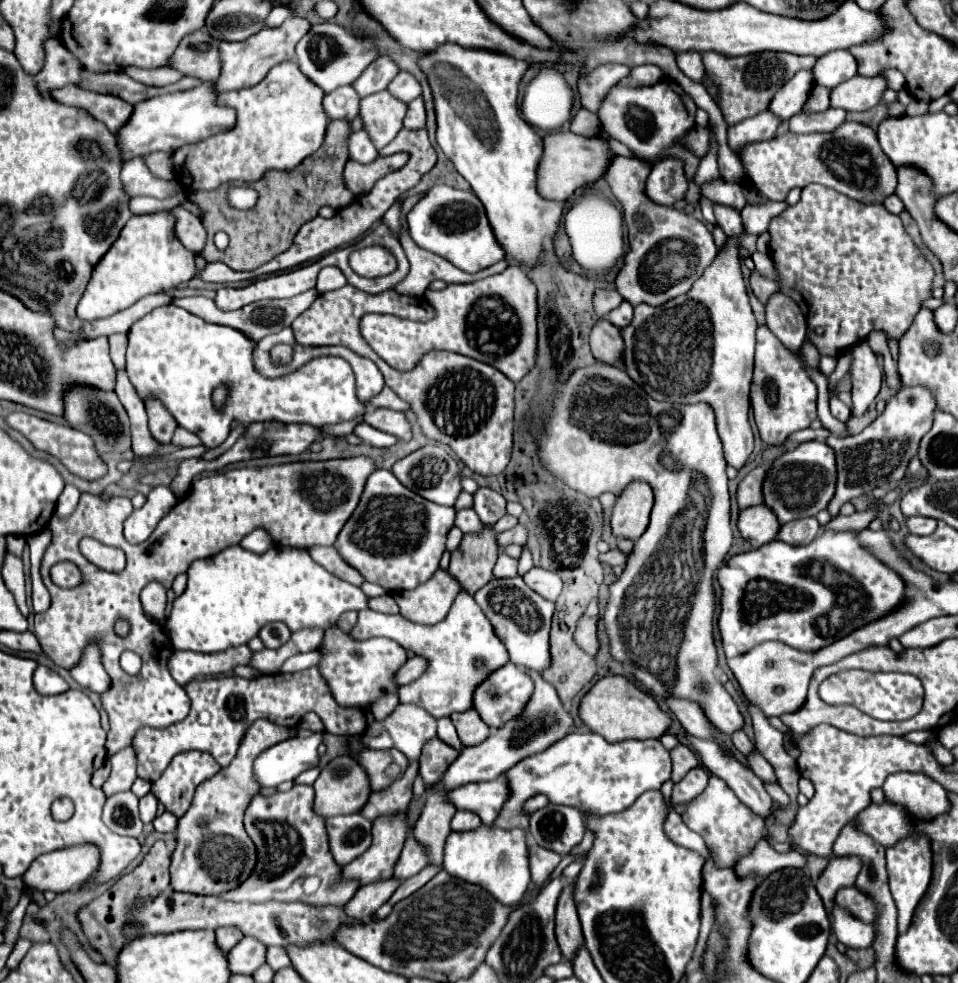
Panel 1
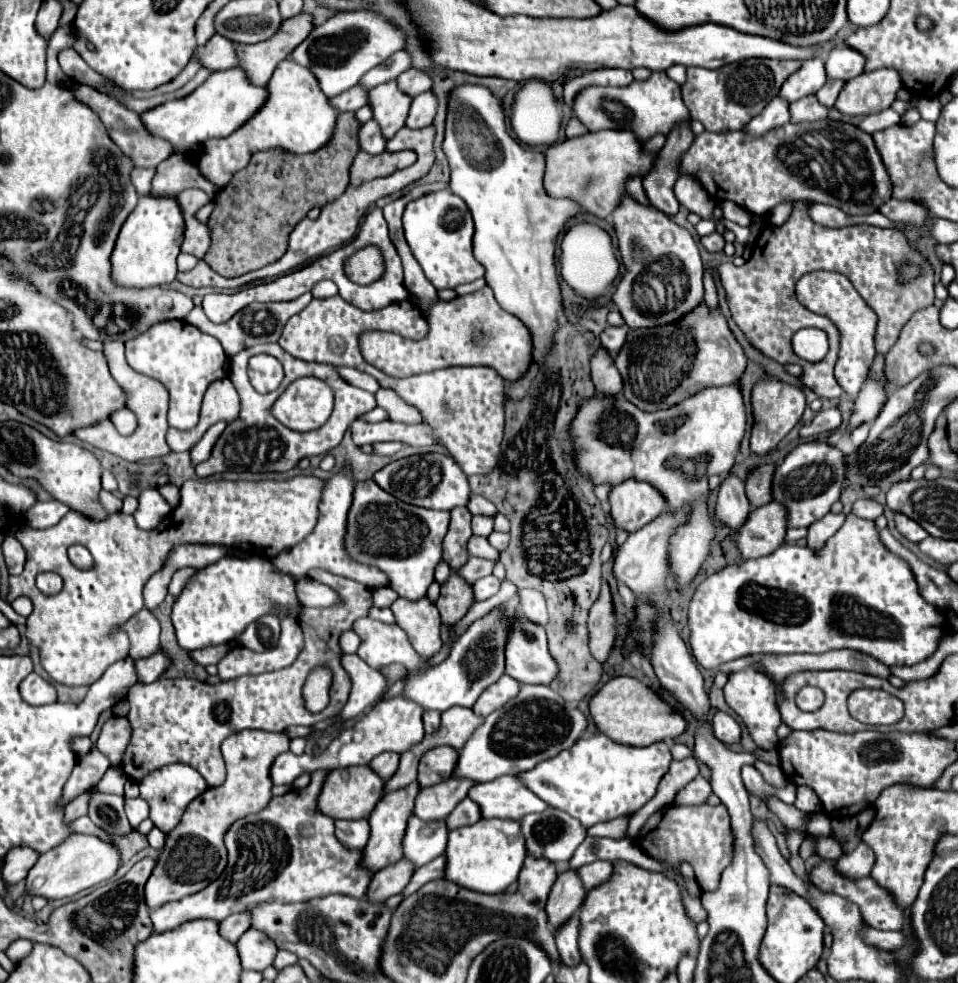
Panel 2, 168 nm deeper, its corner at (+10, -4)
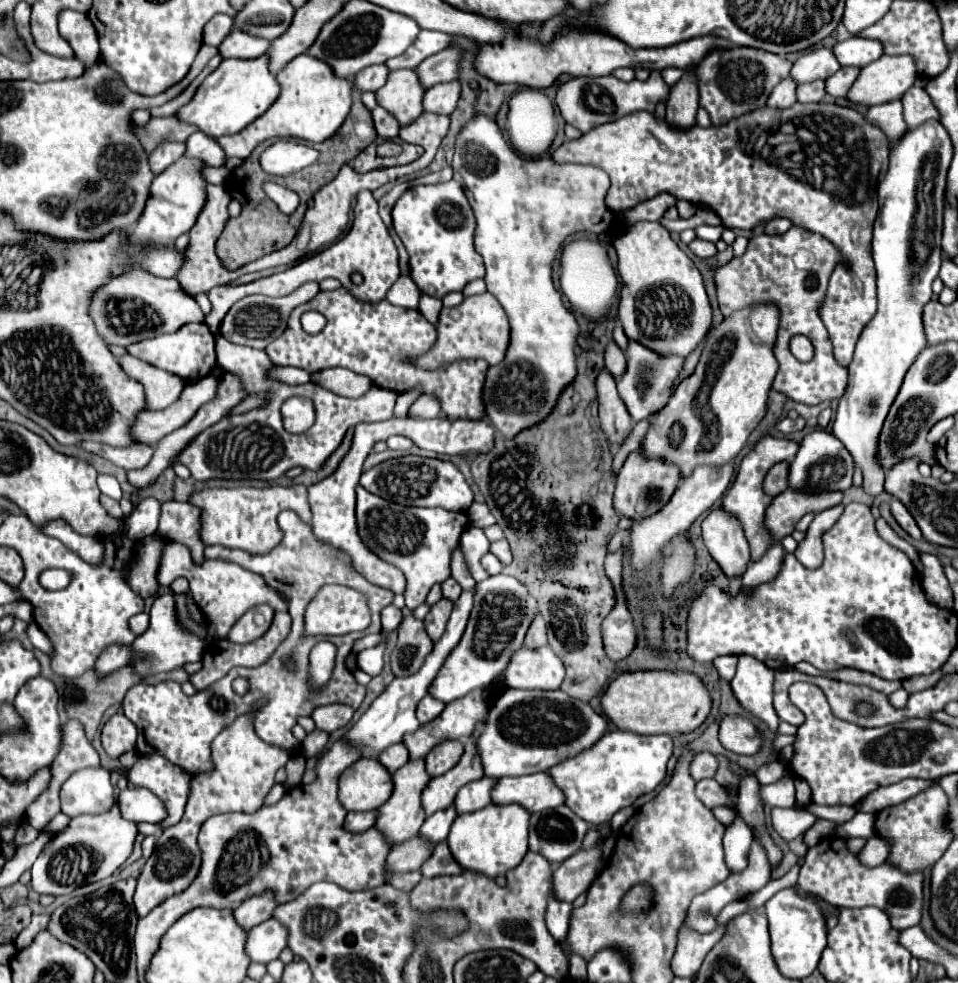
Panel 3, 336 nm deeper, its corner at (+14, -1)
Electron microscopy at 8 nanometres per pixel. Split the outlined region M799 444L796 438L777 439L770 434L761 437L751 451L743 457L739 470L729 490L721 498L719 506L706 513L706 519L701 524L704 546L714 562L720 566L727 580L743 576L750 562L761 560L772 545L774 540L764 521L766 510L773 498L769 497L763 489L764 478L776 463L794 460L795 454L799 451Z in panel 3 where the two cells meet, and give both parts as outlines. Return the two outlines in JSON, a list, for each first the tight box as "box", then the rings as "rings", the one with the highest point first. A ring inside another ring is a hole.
[{"box":[719,434,800,562],"rings":[[[770,434],[761,437],[751,451],[743,457],[739,464],[739,470],[735,474],[731,486],[729,486],[729,490],[725,492],[720,500],[719,507],[740,523],[750,548],[751,562],[761,560],[774,541],[770,530],[765,527],[764,523],[766,510],[768,510],[768,506],[773,500],[763,489],[764,478],[766,478],[766,474],[776,463],[794,460],[795,454],[798,454],[799,451],[799,444],[800,442],[796,438],[791,440],[777,439]]]},{"box":[702,506,750,580],"rings":[[[716,506],[705,515],[702,526],[704,546],[727,580],[743,576],[750,566],[750,548],[740,523]]]}]

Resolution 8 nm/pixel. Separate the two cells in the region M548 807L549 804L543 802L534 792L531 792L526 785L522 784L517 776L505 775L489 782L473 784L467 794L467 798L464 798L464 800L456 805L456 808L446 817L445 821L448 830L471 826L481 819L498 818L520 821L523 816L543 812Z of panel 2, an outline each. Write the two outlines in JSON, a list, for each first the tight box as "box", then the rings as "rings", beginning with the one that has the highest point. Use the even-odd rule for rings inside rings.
[{"box":[467,775,549,820],"rings":[[[505,775],[489,782],[475,783],[470,787],[467,794],[477,806],[480,807],[482,819],[489,820],[498,818],[503,820],[522,820],[523,816],[532,813],[540,813],[549,807],[534,792],[531,792],[526,785],[522,784],[517,776]]]},{"box":[446,798,482,830],"rings":[[[464,798],[452,813],[446,817],[446,827],[448,830],[455,828],[463,828],[463,826],[471,826],[482,819],[480,807],[476,805],[470,798]]]}]

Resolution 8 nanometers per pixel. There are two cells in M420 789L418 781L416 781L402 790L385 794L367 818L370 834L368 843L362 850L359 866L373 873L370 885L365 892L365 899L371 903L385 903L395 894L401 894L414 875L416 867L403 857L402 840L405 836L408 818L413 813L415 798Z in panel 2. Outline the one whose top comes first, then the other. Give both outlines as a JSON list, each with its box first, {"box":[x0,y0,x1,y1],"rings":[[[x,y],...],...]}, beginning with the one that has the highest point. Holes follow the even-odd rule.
[{"box":[359,781,420,873],"rings":[[[416,781],[410,784],[410,786],[402,788],[402,790],[389,792],[389,794],[381,797],[381,800],[372,809],[372,813],[367,818],[370,825],[370,834],[368,843],[366,843],[362,850],[362,858],[359,862],[360,867],[376,873],[403,858],[402,840],[405,836],[408,818],[413,813],[415,798],[420,789],[418,781]]]},{"box":[365,857,416,903],"rings":[[[403,857],[395,864],[382,868],[382,871],[373,873],[365,899],[371,903],[385,903],[395,894],[401,894],[410,883],[415,870],[416,867]]]}]

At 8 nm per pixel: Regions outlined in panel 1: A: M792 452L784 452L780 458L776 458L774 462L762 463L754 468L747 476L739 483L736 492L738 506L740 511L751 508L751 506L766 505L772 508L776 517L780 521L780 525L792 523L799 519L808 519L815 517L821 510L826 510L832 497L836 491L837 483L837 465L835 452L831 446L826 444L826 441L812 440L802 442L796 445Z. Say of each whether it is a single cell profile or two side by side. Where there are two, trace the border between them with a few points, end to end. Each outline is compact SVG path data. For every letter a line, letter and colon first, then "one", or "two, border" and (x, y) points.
A: two, border (769, 464), (762, 485), (764, 503)

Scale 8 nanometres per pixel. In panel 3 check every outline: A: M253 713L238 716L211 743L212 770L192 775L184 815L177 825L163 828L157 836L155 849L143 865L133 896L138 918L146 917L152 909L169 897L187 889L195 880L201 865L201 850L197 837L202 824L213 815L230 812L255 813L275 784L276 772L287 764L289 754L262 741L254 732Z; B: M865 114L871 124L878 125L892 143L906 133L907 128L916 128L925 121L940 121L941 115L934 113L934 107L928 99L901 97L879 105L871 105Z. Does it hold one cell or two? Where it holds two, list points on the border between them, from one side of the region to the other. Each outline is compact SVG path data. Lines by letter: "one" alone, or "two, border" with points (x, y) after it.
A: one
B: two, border (901, 99), (903, 120), (907, 127)

